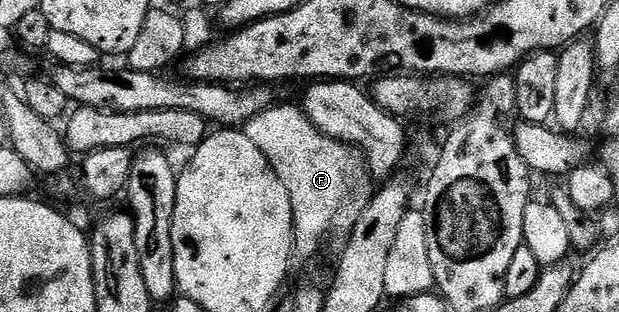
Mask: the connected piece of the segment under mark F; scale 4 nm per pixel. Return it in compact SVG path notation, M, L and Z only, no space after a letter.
M281 102L275 103L268 110L264 110L260 114L256 114L256 118L252 118L244 125L244 134L248 138L252 138L253 144L256 146L258 152L264 154L264 158L272 166L275 176L280 178L280 182L284 186L284 190L288 190L288 198L290 199L290 215L292 217L292 248L295 253L298 252L302 256L314 256L318 252L318 247L329 238L333 232L342 232L341 234L349 233L350 229L354 227L354 223L358 220L358 215L366 209L366 203L370 201L372 195L371 177L368 175L367 165L364 163L363 157L360 155L359 149L348 145L341 144L338 140L328 138L320 130L316 130L316 126L312 126L312 122L302 112L301 107L295 106L294 108L290 104L281 104Z

